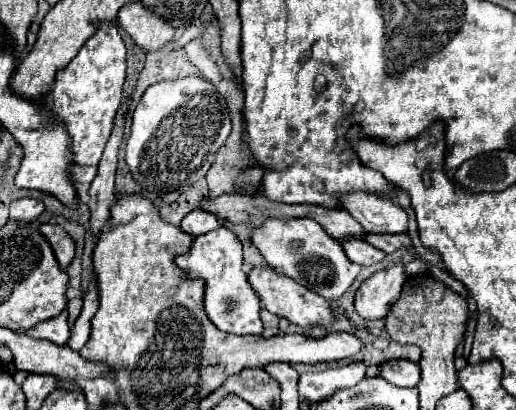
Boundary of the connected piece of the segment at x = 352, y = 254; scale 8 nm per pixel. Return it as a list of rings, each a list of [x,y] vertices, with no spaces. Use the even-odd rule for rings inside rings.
[[[357,238],[345,240],[343,242],[343,250],[359,266],[371,266],[371,264],[377,264],[377,262],[381,262],[385,258],[383,250],[371,246],[365,240],[357,240]]]

